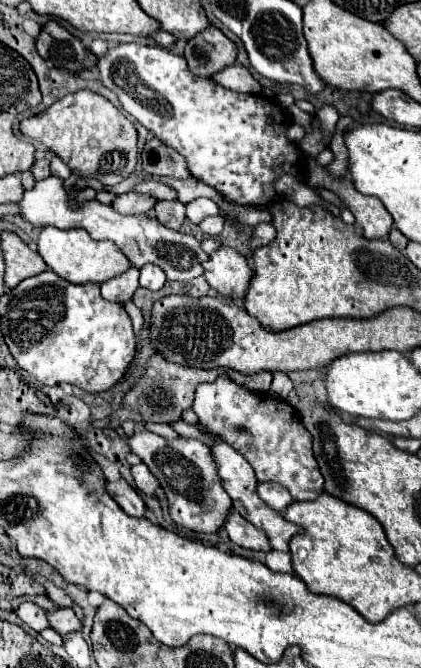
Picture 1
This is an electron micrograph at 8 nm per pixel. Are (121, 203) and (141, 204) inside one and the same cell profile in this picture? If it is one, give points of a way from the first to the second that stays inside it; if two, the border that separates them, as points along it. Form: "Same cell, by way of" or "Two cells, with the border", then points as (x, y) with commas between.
Same cell, by way of (131, 203)

